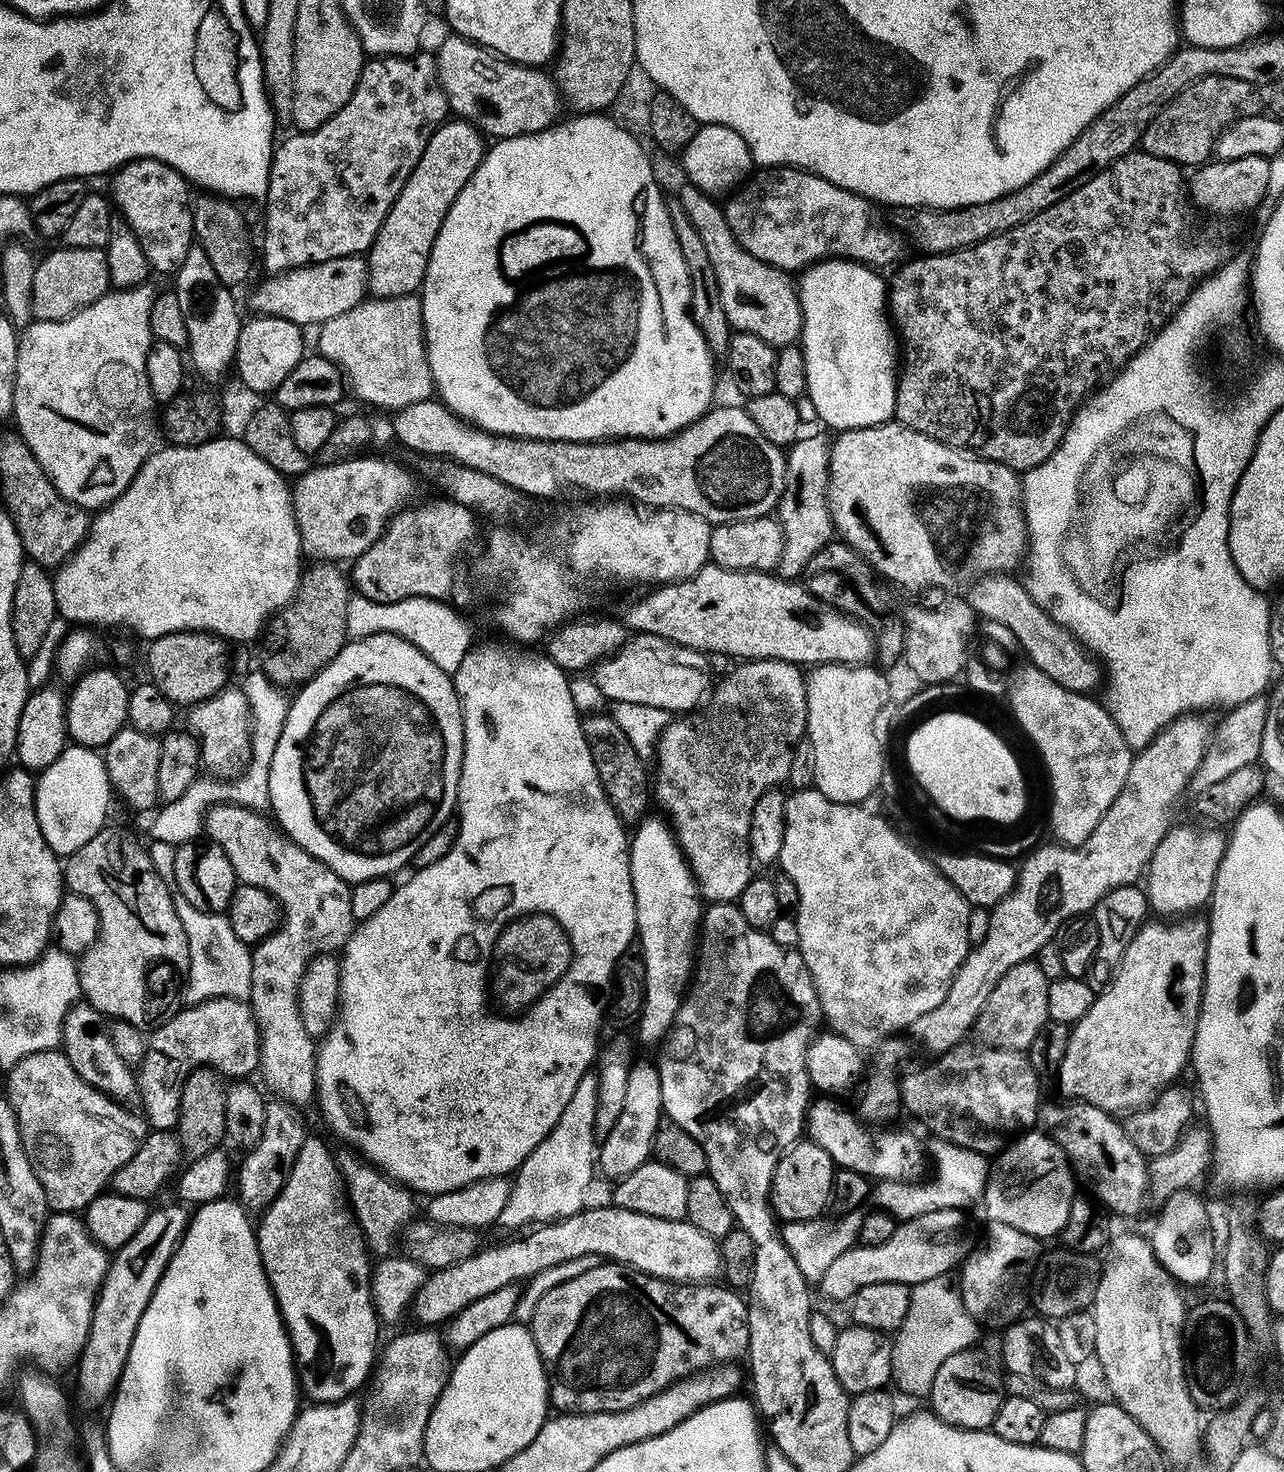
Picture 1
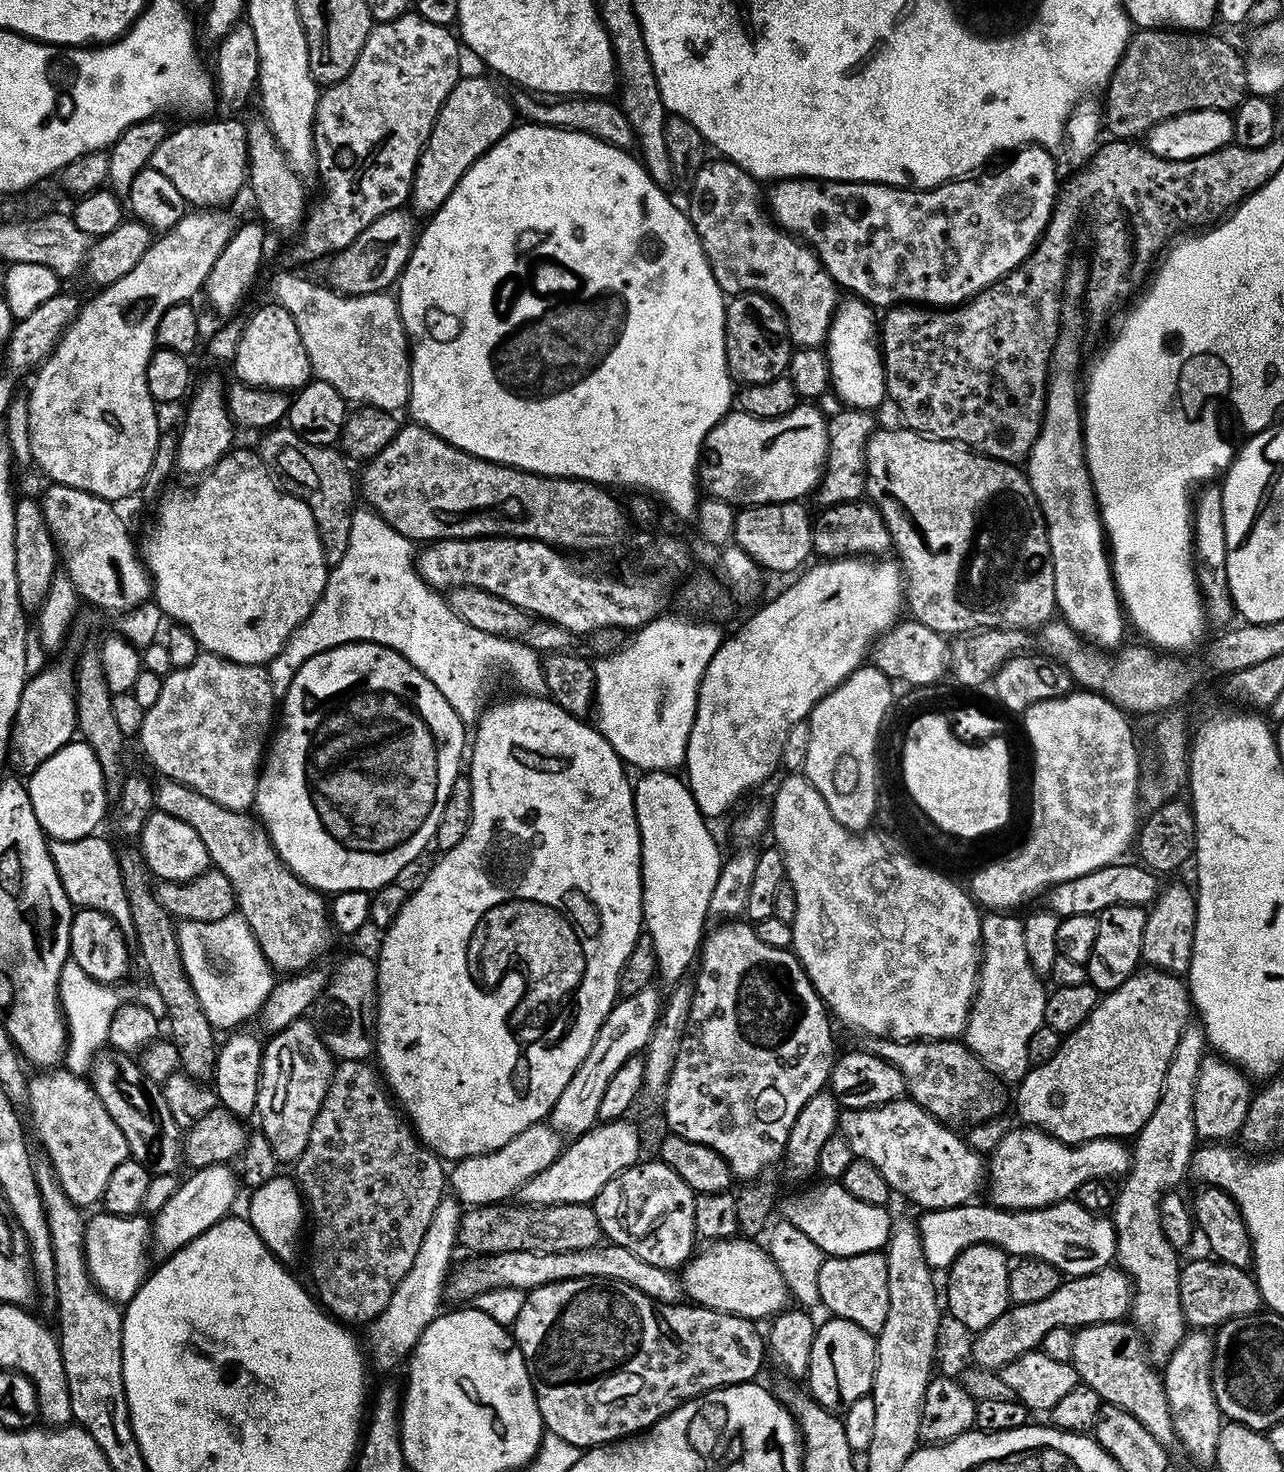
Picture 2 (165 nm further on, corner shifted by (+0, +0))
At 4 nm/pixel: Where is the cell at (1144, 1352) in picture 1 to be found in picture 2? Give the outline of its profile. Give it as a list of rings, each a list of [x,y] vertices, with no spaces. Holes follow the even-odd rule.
[[[1189,1023],[1174,1052],[1162,1082],[1162,1094],[1154,1114],[1134,1137],[1132,1166],[1120,1192],[1115,1193],[1110,1219],[1116,1228],[1115,1263],[1132,1280],[1131,1319],[1146,1337],[1151,1359],[1167,1361],[1184,1341],[1186,1323],[1179,1301],[1179,1278],[1182,1260],[1166,1238],[1160,1221],[1160,1197],[1171,1192],[1189,1175],[1192,1153],[1198,1147],[1194,1126],[1194,1092],[1200,1068],[1204,1064],[1206,1041],[1203,1027]],[[1205,1048],[1205,1049],[1204,1049]],[[1128,1180],[1128,1181],[1127,1181]]]

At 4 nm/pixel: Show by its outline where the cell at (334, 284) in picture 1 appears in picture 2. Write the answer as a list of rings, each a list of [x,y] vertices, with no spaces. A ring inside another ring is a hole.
[[[395,208],[393,212],[374,218],[350,246],[331,257],[327,283],[342,296],[365,296],[391,289],[399,281],[416,244],[418,224],[416,228],[412,219],[413,213],[404,208]]]

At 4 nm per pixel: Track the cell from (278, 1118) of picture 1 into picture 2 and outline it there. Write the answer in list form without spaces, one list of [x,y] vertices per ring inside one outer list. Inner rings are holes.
[[[308,1018],[294,1021],[269,1040],[272,1041],[263,1045],[255,1115],[260,1116],[259,1131],[264,1133],[266,1142],[270,1142],[277,1158],[282,1162],[294,1162],[302,1154],[302,1150],[306,1150],[306,1142],[310,1142],[310,1126],[314,1126],[314,1118],[318,1118],[318,1110],[332,1081],[334,1057],[322,1042],[315,1023]]]

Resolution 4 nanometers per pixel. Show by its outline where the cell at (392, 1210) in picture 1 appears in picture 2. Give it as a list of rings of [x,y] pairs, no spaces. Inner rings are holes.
[[[341,1060],[333,1067],[326,1098],[318,1118],[314,1118],[314,1126],[310,1126],[310,1142],[306,1142],[306,1150],[294,1161],[294,1179],[310,1221],[310,1232],[312,1228],[308,1268],[316,1283],[314,1292],[319,1303],[348,1326],[367,1326],[390,1306],[398,1282],[414,1266],[418,1246],[422,1246],[434,1212],[446,1195],[445,1161],[420,1142],[382,1083],[381,1073],[370,1065],[363,1060]]]

